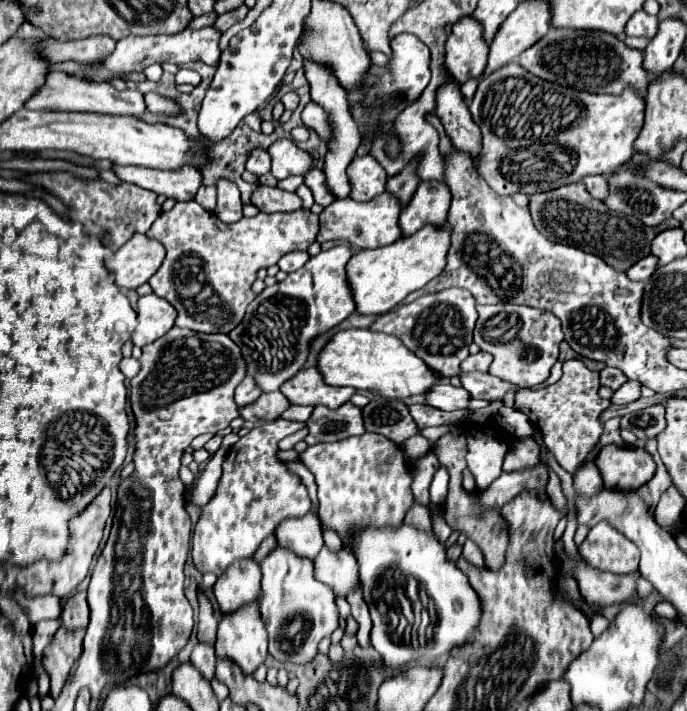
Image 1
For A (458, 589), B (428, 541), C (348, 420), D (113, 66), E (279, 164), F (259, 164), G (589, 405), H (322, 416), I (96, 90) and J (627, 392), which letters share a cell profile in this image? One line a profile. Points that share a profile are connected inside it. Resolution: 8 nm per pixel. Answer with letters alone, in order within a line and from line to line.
A B
C H
D
E
F
G
I
J

